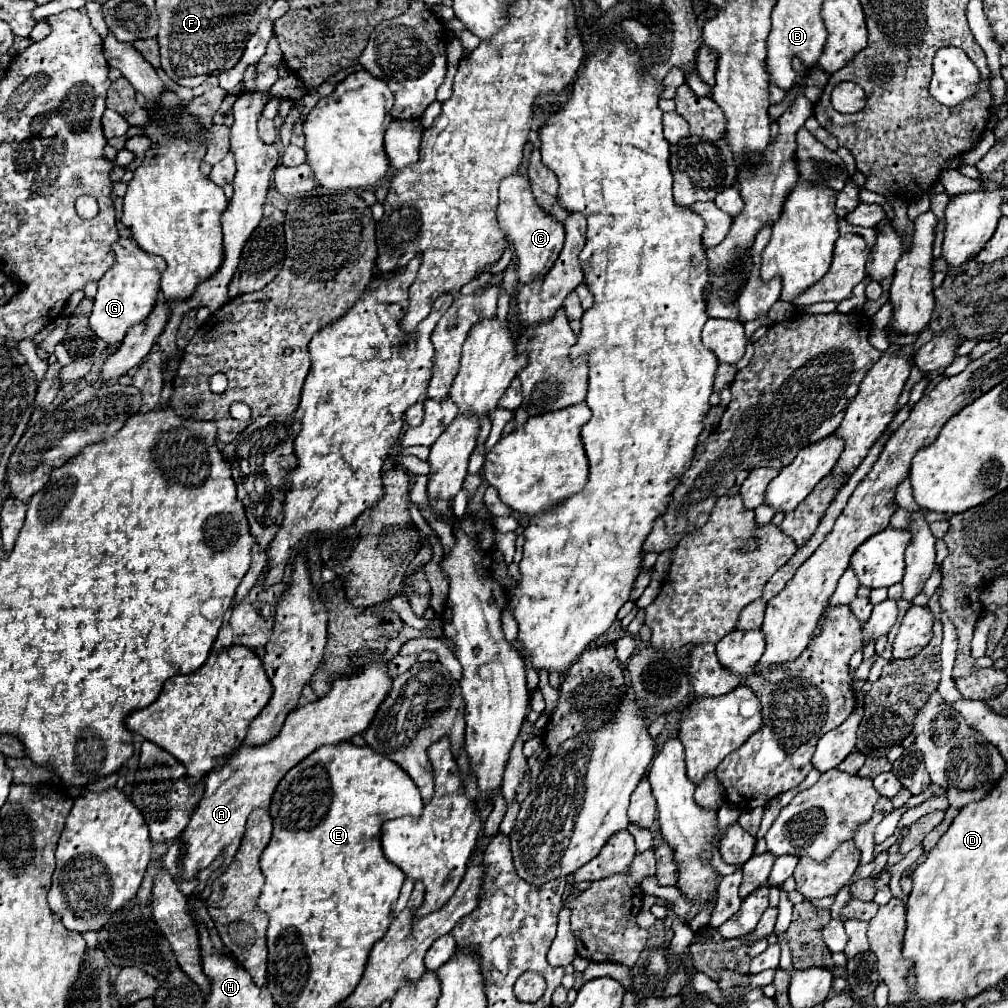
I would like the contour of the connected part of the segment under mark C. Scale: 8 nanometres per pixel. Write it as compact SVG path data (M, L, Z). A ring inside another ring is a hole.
M514 173L500 183L500 205L498 219L510 245L516 251L518 279L520 283L530 283L542 277L558 259L564 245L564 225L560 225L552 215L548 215L530 191L530 179L526 175Z

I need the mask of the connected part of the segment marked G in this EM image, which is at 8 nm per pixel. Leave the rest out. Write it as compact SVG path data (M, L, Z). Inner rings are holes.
M130 239L116 241L112 249L116 253L116 263L98 281L98 293L94 297L90 327L108 345L118 345L122 343L126 331L132 325L144 321L144 315L148 315L154 309L160 291L160 277L164 273L166 263L162 257L146 253L136 245L136 241Z

